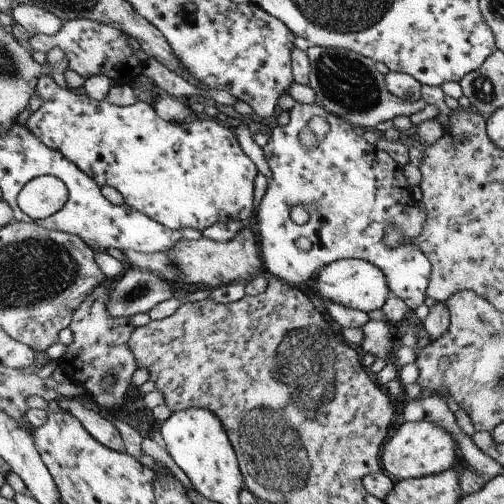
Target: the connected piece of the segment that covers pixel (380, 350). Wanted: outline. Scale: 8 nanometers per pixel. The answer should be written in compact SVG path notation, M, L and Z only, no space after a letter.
M369 320L361 328L363 332L363 339L359 347L361 354L373 354L377 359L392 356L394 328L386 321Z

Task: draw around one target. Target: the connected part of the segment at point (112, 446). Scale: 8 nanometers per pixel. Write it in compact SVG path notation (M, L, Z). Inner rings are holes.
M68 398L62 402L60 409L69 411L82 423L82 426L98 441L110 450L124 453L125 442L121 437L120 431L114 426L113 421L104 418L99 412L94 412L86 408L79 400Z

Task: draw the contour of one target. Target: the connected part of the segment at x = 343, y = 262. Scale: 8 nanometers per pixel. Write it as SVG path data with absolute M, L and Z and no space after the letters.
M339 258L327 264L316 276L317 292L326 301L332 301L366 314L372 310L382 309L391 295L384 273L371 262L358 258Z

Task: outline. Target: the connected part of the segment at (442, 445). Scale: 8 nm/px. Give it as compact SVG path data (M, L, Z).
M406 421L386 442L381 453L381 466L394 483L402 479L438 474L453 467L459 460L457 440L450 431L428 421Z

